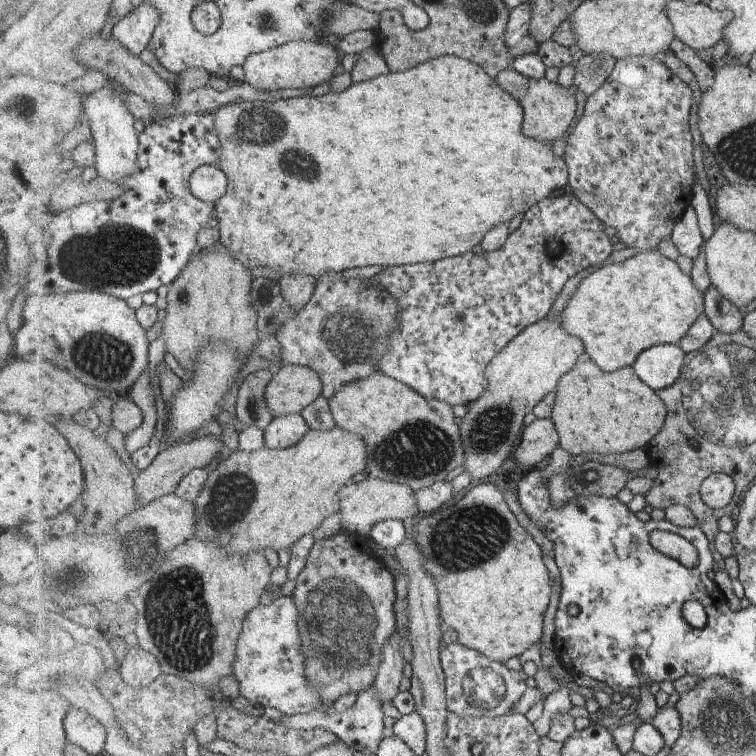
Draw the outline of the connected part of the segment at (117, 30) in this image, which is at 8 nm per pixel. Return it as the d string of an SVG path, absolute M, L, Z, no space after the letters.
M144 2L139 8L125 15L112 29L112 36L125 45L133 54L139 56L149 46L153 32L161 22L159 9Z

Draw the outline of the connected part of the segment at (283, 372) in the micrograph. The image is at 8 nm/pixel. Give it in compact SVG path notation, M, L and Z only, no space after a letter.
M283 363L269 386L266 401L275 417L302 413L322 392L322 378L311 367Z

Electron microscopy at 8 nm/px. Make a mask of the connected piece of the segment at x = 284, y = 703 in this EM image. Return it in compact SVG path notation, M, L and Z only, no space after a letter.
M293 595L271 600L270 604L256 606L246 616L241 636L236 646L234 676L239 686L239 694L253 704L280 710L285 715L305 714L305 712L333 711L333 704L322 701L320 690L314 687L307 676L307 654L303 652L304 644L298 620L300 610Z

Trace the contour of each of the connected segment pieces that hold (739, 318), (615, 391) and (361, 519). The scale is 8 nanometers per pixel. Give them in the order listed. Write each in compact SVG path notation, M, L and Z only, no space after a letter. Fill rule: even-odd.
M711 286L704 294L705 314L712 320L718 332L735 334L744 328L744 317L739 307L725 298L716 286Z
M587 355L578 360L575 368L563 376L556 390L556 399L552 410L552 421L560 434L560 446L568 450L573 456L578 454L619 454L634 451L647 446L658 434L663 431L668 406L635 370L634 365L607 372Z
M367 476L366 479L345 485L339 493L339 498L345 532L360 535L362 538L369 538L372 528L378 522L387 519L407 521L409 518L419 518L420 508L416 492L406 484Z

